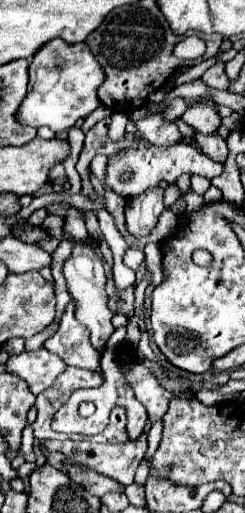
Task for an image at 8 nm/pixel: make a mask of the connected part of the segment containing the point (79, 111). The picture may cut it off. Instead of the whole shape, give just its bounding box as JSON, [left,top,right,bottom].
[16,39,104,133]

